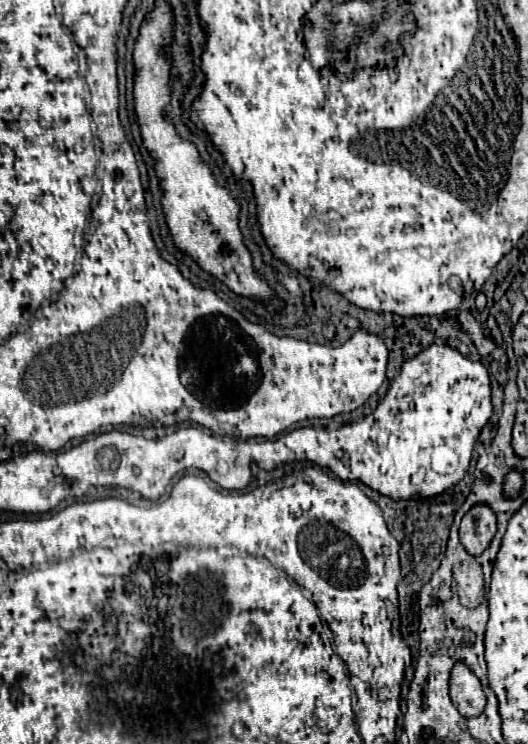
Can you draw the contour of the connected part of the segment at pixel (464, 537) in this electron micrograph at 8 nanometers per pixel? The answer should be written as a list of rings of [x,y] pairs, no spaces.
[[[483,505],[471,507],[465,513],[459,527],[461,543],[471,555],[481,555],[489,547],[495,531],[497,531],[497,519],[491,513],[491,509]]]

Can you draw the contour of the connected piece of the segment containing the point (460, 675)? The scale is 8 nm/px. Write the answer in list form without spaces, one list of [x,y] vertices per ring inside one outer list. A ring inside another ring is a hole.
[[[457,663],[451,671],[451,701],[467,719],[481,715],[485,709],[485,693],[481,683],[463,663]]]

